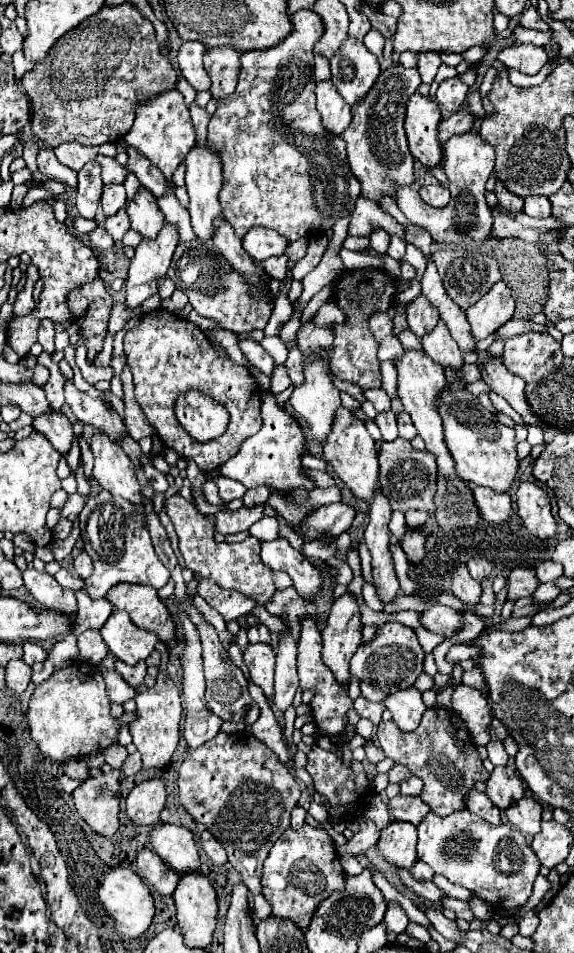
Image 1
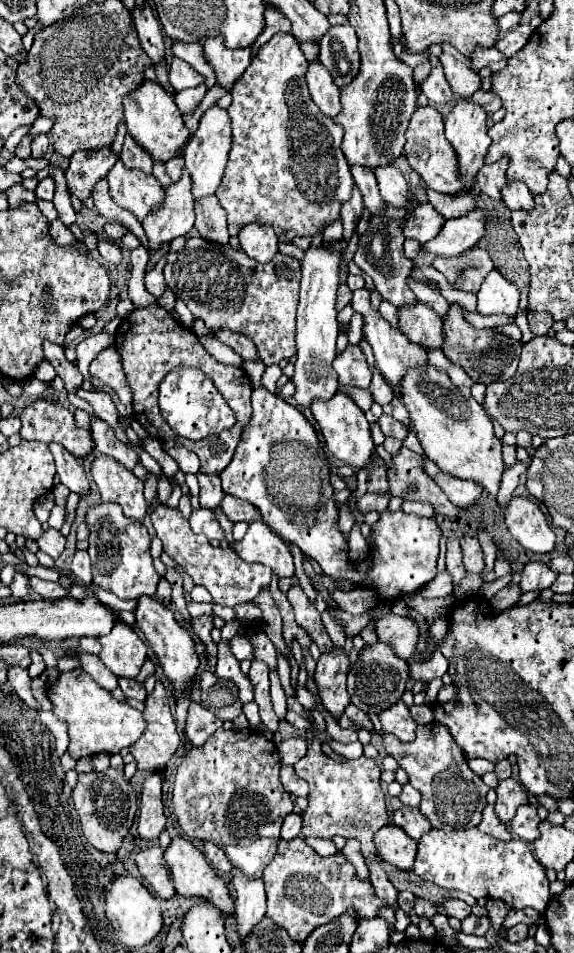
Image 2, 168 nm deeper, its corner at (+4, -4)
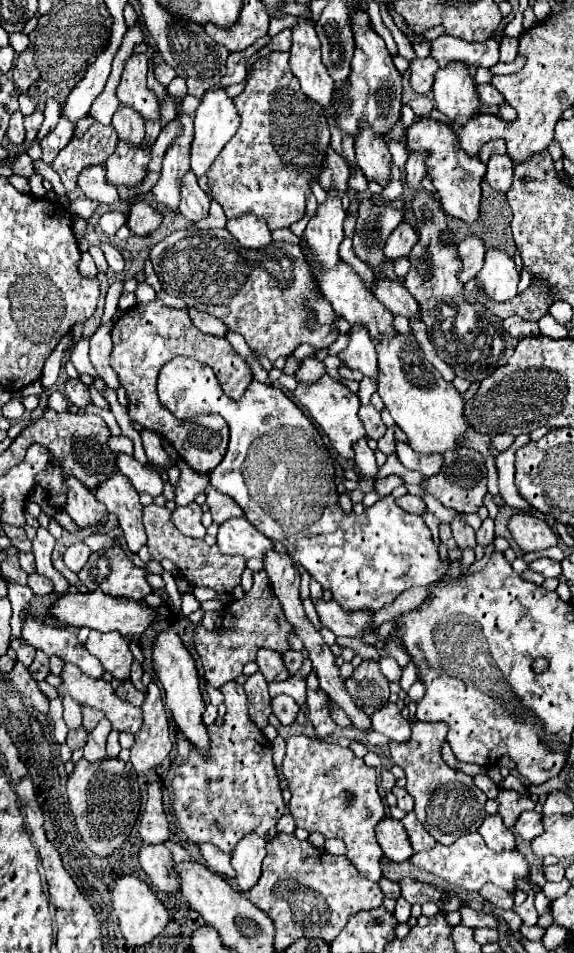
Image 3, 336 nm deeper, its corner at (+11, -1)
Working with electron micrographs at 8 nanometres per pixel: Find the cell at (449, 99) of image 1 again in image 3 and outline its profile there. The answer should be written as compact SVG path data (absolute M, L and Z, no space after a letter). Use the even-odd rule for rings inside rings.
M413 58L409 62L409 84L417 94L427 94L433 86L433 74L439 70L433 58Z

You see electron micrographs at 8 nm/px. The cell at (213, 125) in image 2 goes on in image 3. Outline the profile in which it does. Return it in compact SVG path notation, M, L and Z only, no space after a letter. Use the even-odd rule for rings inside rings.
M217 88L217 90L209 90L199 108L197 108L197 116L195 116L195 138L191 144L191 170L199 176L203 176L209 166L213 164L213 160L219 156L219 152L223 150L223 146L233 138L233 134L237 132L241 124L239 112L233 104L233 100L227 96L225 88Z

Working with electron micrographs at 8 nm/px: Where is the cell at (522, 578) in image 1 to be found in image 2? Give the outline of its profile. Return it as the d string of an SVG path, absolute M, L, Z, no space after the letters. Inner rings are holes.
M528 563L522 571L522 579L520 579L520 591L542 591L548 589L556 579L556 573L548 569L546 563Z

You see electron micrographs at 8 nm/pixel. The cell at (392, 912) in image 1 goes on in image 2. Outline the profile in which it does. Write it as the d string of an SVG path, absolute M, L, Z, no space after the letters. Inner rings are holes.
M314 739L314 743L308 747L308 753L294 765L294 771L310 785L308 809L302 813L302 819L304 819L302 833L306 837L318 837L318 839L332 839L334 835L342 835L344 839L350 839L350 837L358 839L362 845L362 855L368 861L370 881L376 889L376 895L396 911L398 891L388 881L384 869L376 861L376 849L372 843L374 833L380 827L388 825L384 793L380 789L380 767L376 765L376 761L362 755L360 759L338 763L328 755L324 755L320 749L320 741Z

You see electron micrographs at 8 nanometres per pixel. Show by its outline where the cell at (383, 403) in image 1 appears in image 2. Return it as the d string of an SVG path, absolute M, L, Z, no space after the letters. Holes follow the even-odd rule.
M374 371L372 383L370 383L370 393L372 393L372 399L374 399L378 405L388 405L388 403L394 399L392 389L386 385L384 377L380 375L380 371Z

